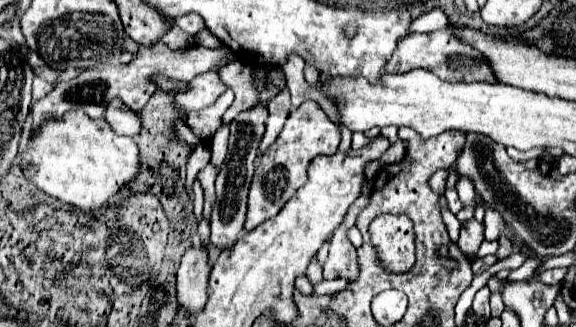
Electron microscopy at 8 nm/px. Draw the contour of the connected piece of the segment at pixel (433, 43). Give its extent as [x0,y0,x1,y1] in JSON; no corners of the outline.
[385,24,497,82]

